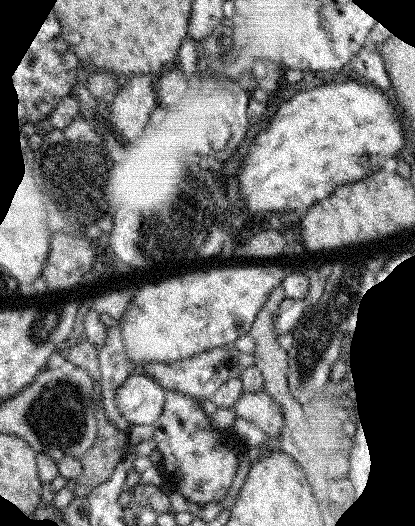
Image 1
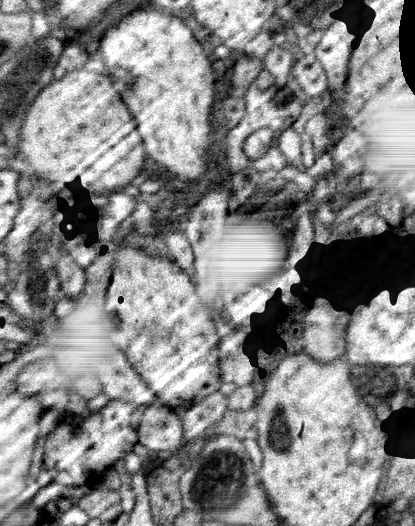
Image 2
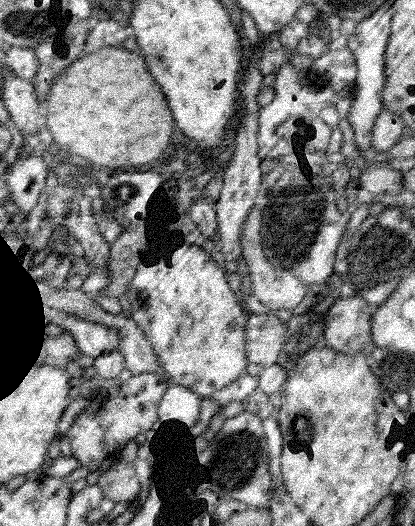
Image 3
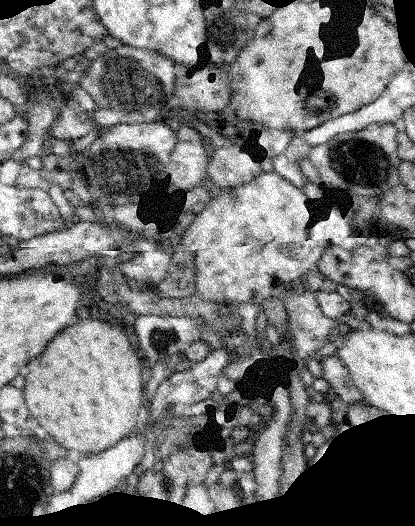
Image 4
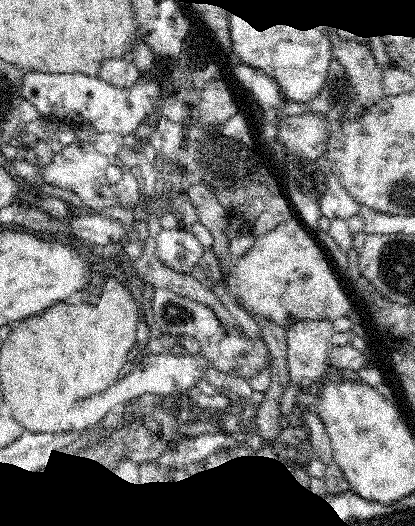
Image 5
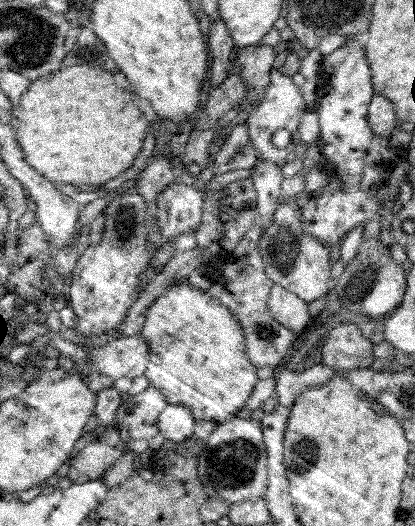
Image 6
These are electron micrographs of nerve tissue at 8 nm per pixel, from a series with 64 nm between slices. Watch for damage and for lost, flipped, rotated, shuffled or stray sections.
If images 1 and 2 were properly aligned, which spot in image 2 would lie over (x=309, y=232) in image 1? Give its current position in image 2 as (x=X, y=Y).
(x=135, y=172)

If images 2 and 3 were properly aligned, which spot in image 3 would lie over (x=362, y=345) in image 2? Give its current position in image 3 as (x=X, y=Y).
(x=384, y=333)

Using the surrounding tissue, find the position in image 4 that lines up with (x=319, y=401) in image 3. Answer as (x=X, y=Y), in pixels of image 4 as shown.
(x=280, y=96)

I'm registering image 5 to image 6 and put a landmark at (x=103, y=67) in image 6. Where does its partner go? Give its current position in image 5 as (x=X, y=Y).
(x=3, y=340)

